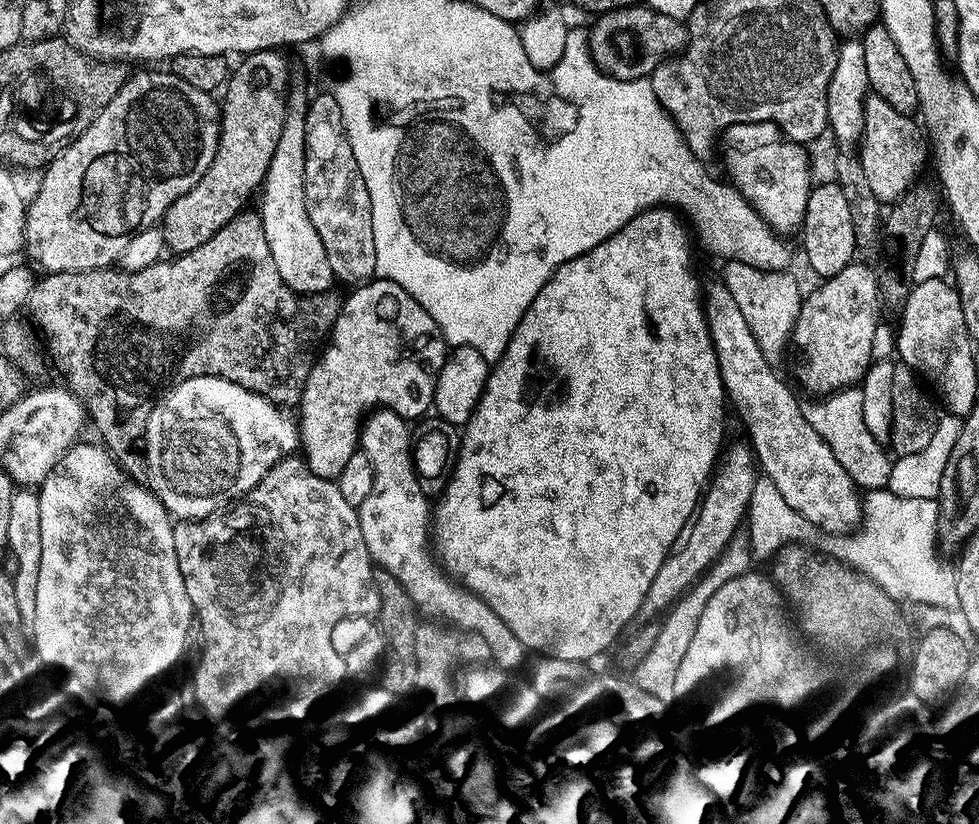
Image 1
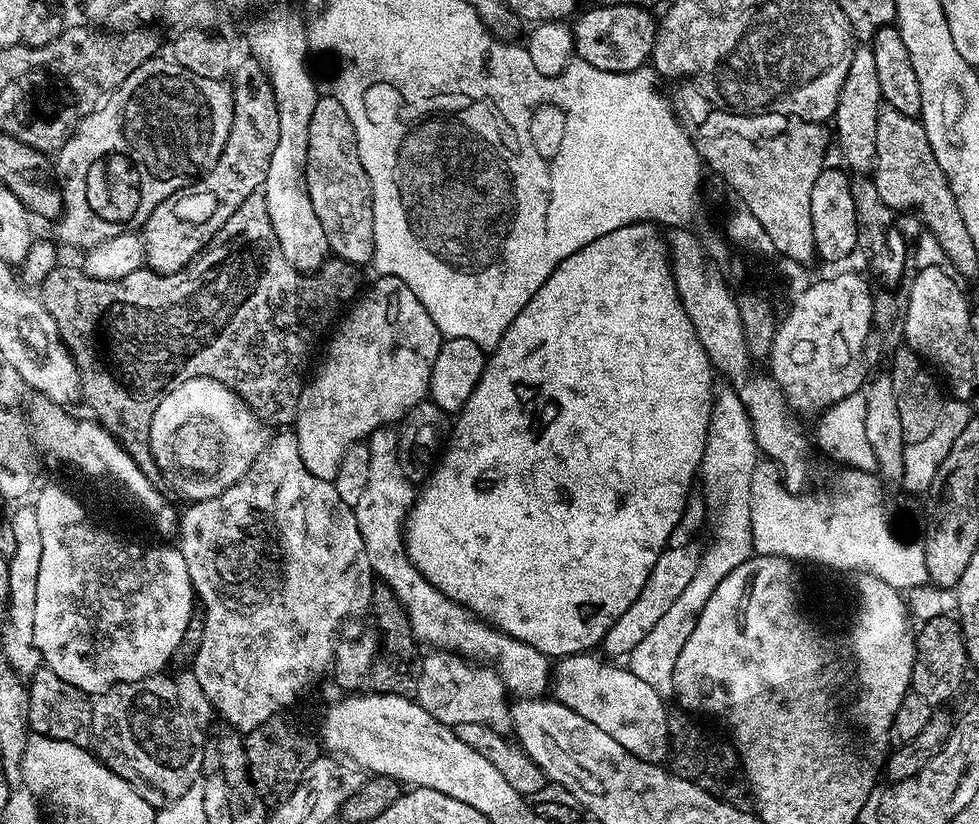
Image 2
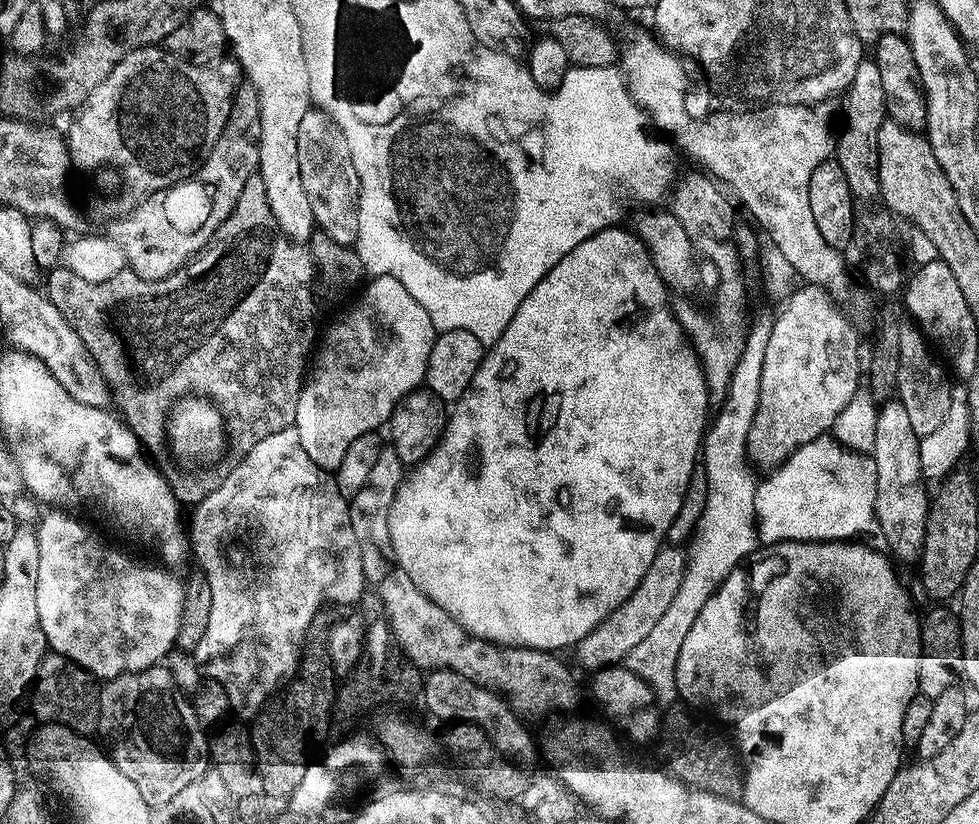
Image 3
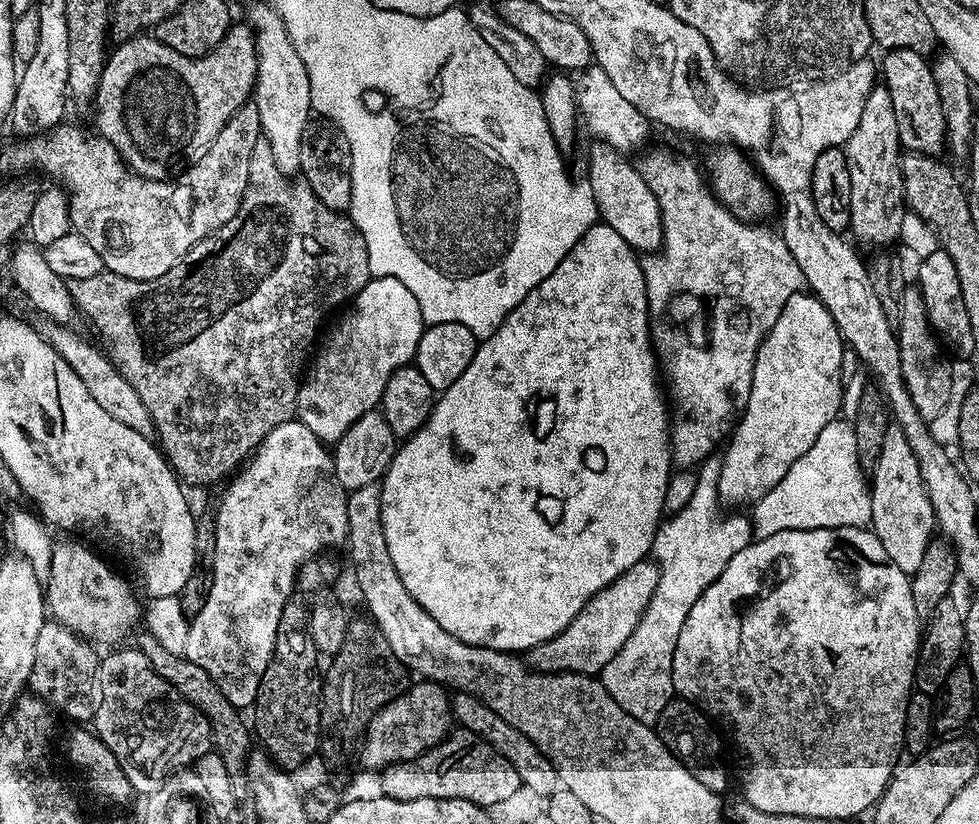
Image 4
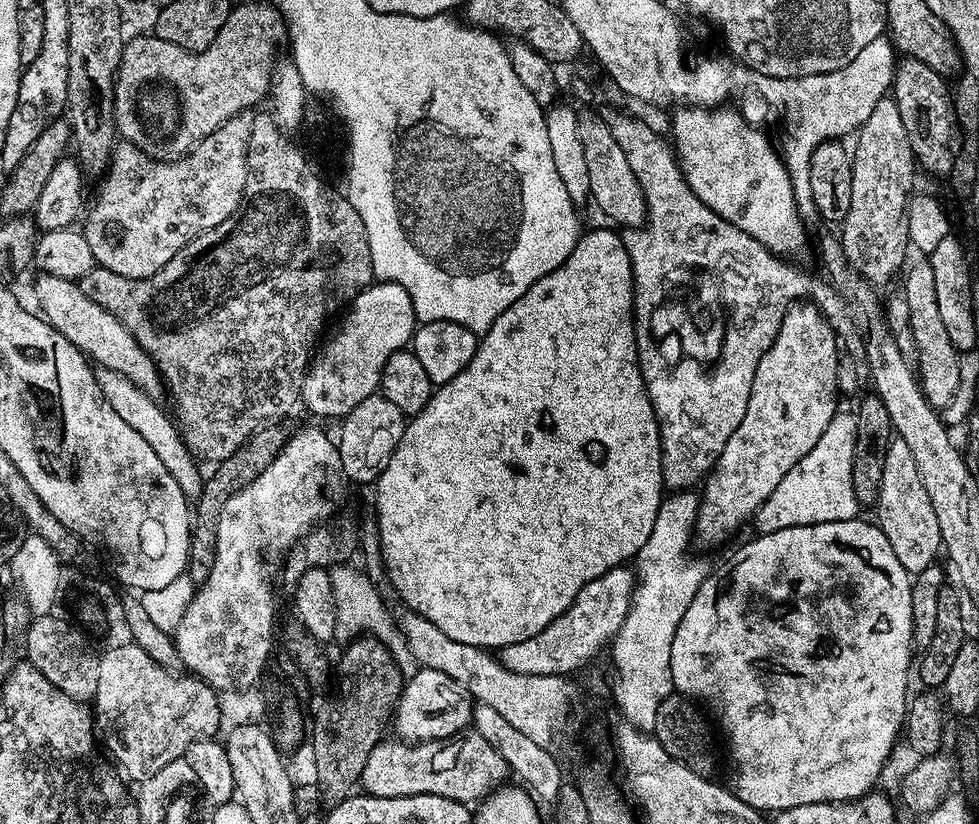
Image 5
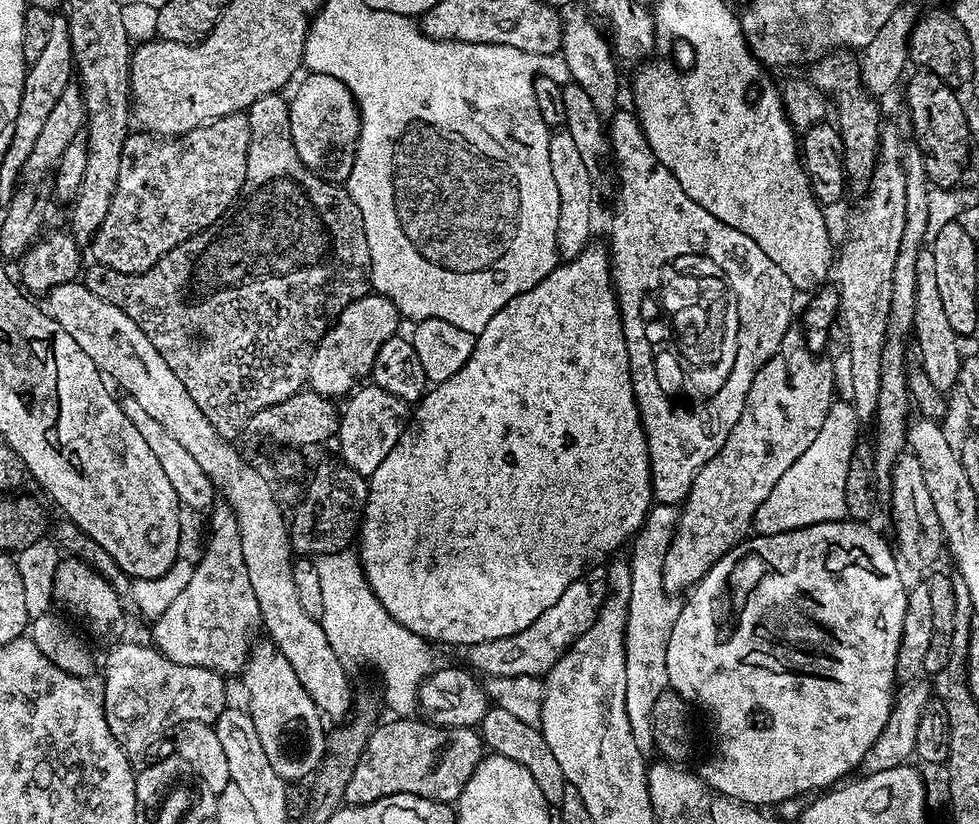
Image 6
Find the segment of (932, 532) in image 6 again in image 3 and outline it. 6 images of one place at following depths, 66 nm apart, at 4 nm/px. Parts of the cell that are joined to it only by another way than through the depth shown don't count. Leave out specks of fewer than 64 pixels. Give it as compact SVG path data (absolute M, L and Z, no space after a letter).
M891 398L879 405L874 426L874 446L870 453L876 467L876 526L879 535L884 535L888 543L887 551L897 561L919 561L924 548L930 492L924 489L926 480L920 472L920 439L910 427L910 417L906 415L906 406L902 406L900 399Z

